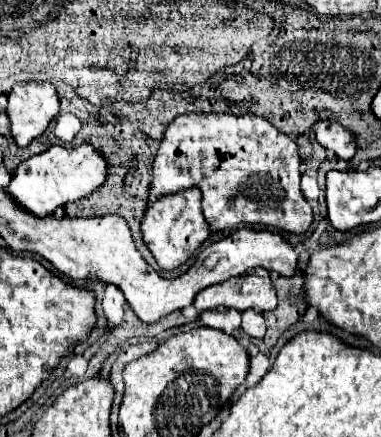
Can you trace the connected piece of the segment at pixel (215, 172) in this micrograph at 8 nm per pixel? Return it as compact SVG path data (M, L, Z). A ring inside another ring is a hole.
M187 113L179 115L163 135L149 193L153 201L159 195L199 187L203 191L203 215L213 231L237 225L265 225L301 235L313 223L313 211L299 189L299 165L297 145L263 117L253 113L239 117Z

